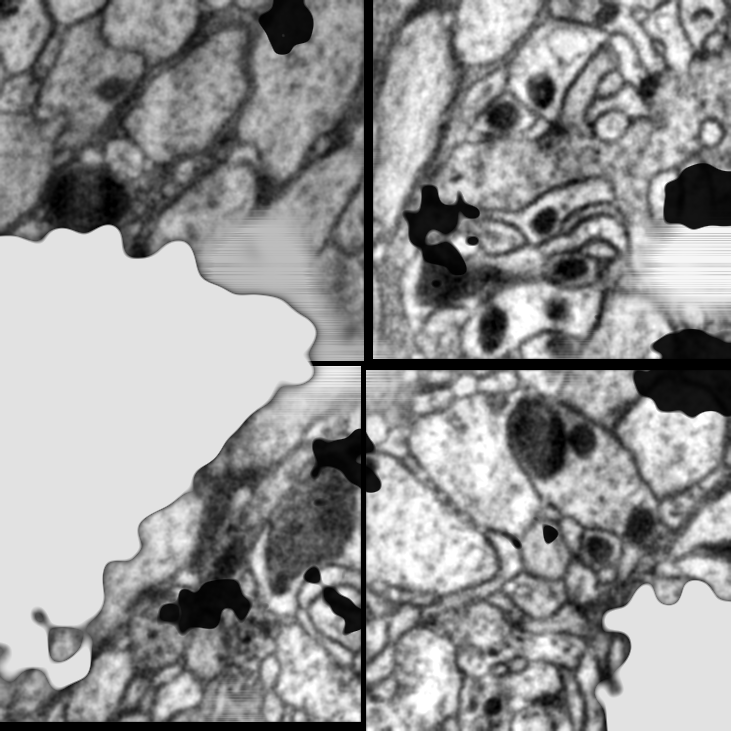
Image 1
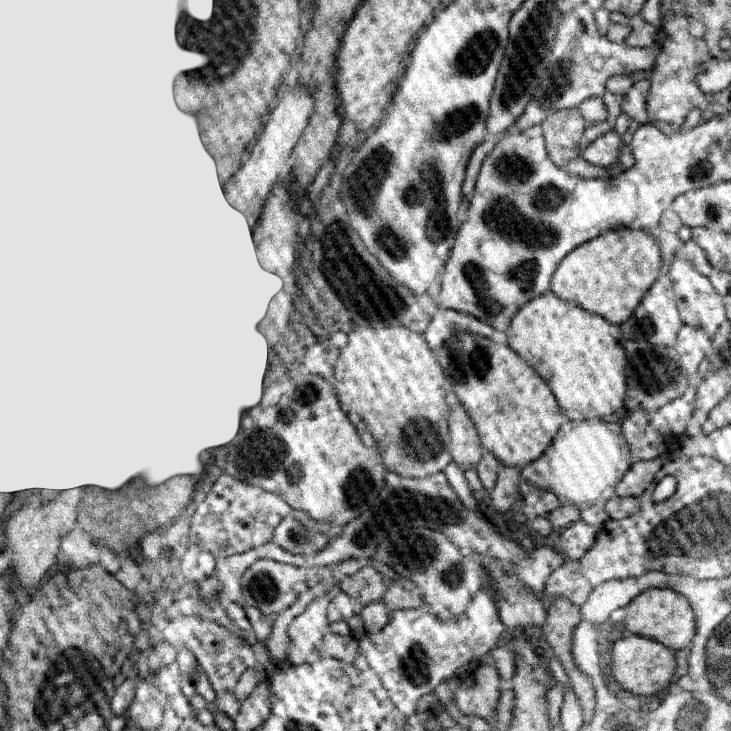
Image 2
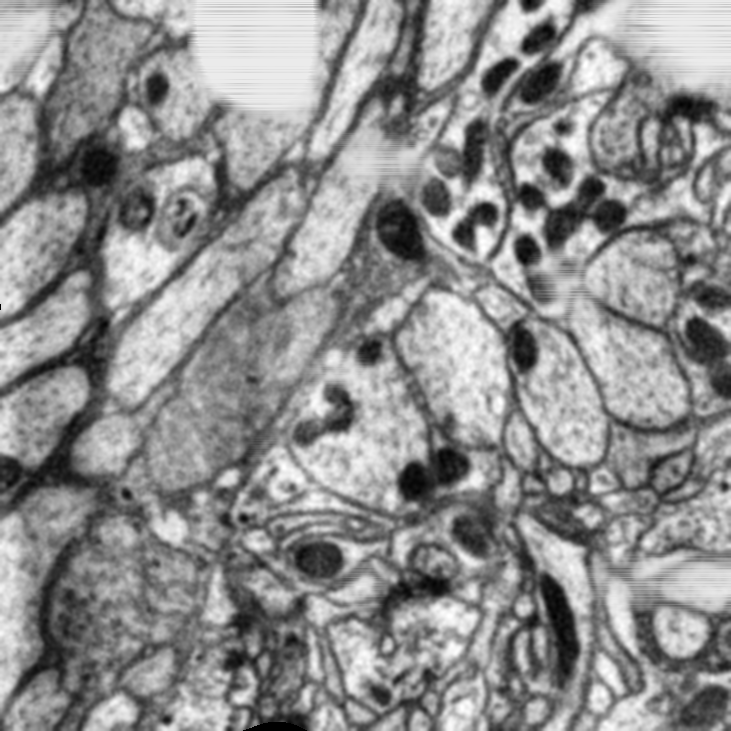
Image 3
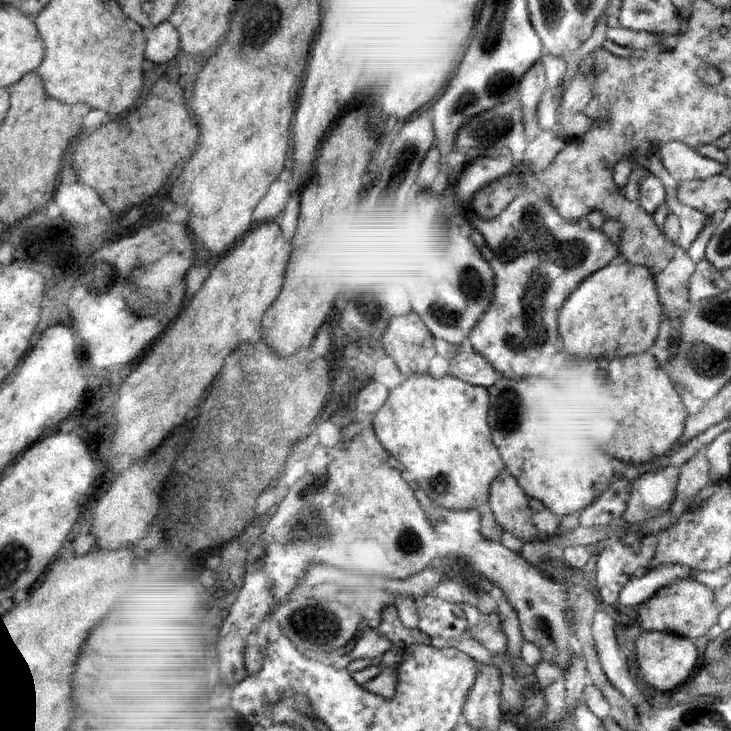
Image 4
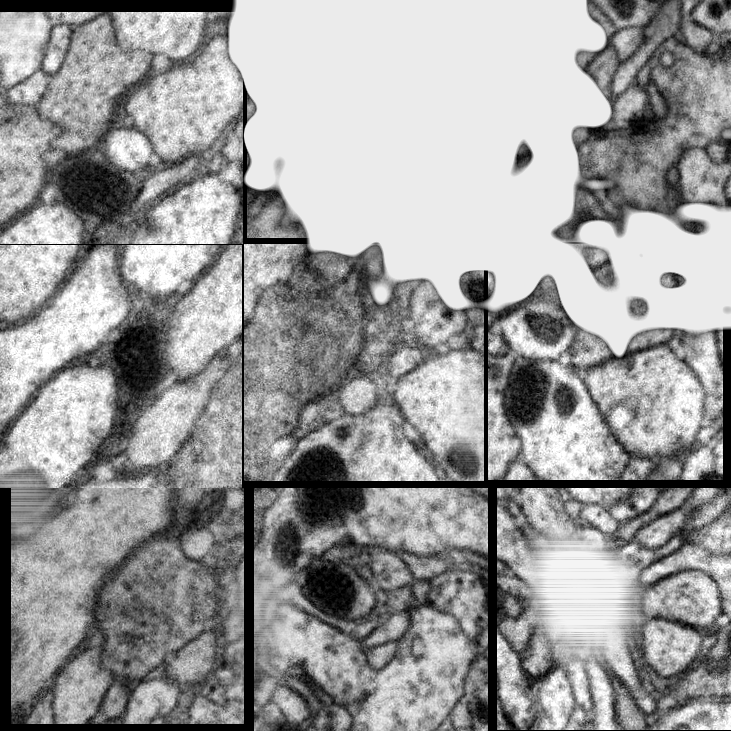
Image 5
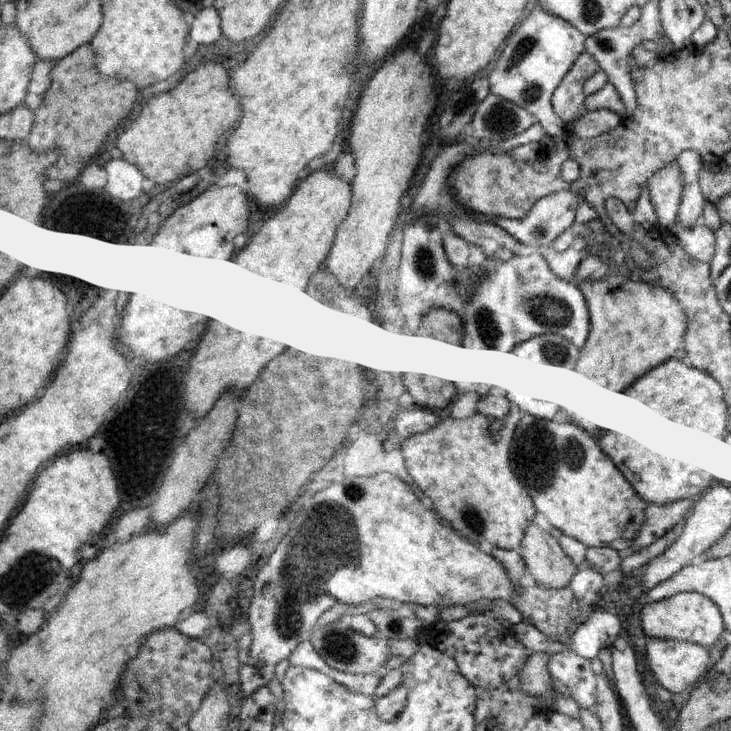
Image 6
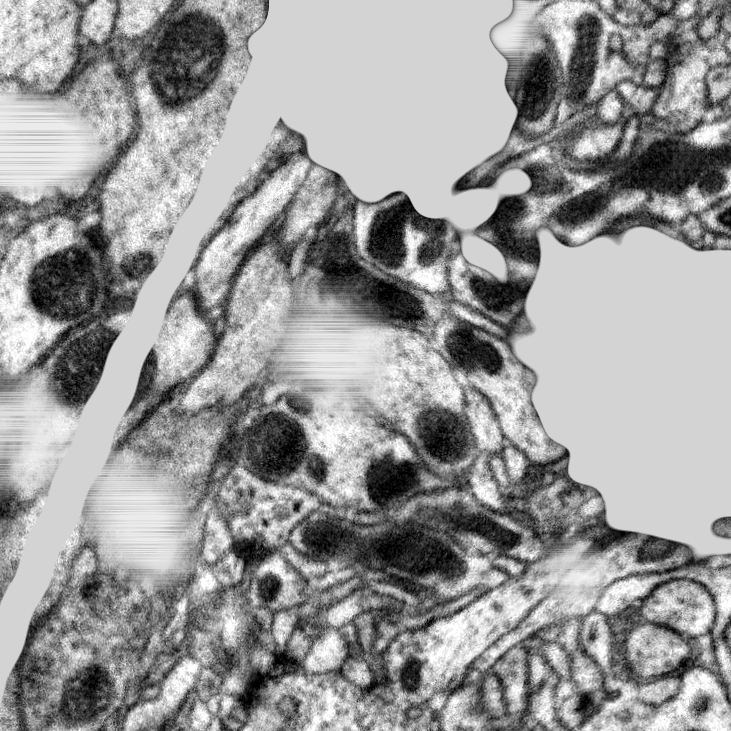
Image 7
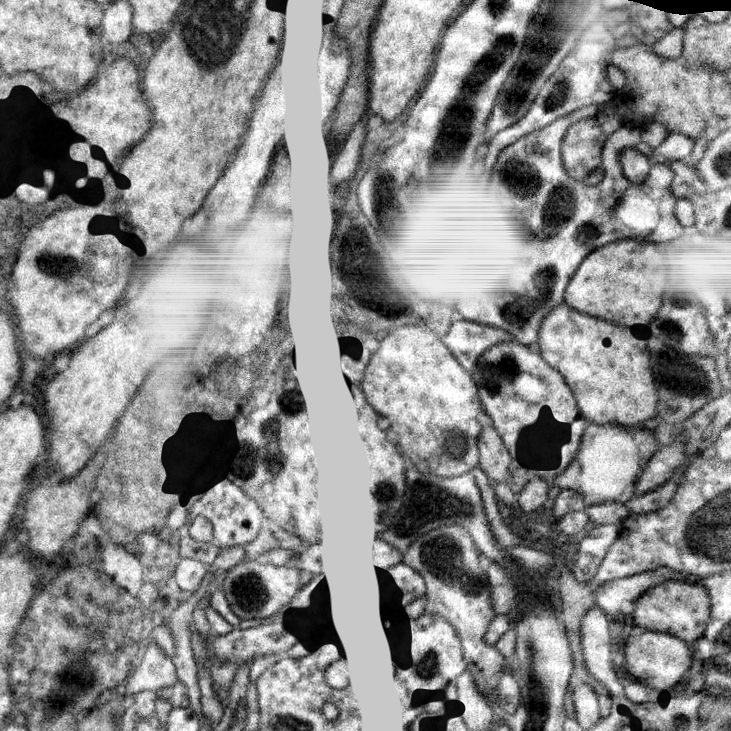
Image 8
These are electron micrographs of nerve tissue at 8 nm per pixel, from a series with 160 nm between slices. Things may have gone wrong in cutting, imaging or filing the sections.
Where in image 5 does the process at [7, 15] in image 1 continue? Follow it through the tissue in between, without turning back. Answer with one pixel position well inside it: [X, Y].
[20, 42]

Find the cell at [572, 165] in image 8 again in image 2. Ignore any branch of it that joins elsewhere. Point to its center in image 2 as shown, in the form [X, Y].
[563, 132]

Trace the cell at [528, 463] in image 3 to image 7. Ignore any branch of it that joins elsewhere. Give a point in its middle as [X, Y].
[481, 414]

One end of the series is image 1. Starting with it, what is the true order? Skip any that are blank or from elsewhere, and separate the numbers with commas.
1, 6, 5, 4, 3, 8, 2, 7

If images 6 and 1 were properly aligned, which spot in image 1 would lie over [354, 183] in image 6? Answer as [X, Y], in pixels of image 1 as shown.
[348, 176]

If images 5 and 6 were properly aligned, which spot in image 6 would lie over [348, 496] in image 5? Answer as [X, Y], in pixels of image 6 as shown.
[343, 547]

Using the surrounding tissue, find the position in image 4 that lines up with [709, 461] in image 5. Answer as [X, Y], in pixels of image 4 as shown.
[703, 471]

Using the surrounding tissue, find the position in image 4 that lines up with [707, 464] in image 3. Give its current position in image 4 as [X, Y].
[694, 477]

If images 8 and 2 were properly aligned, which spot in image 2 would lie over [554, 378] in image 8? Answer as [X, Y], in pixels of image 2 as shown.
[533, 379]

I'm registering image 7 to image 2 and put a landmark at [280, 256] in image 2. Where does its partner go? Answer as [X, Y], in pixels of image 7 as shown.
[289, 265]

